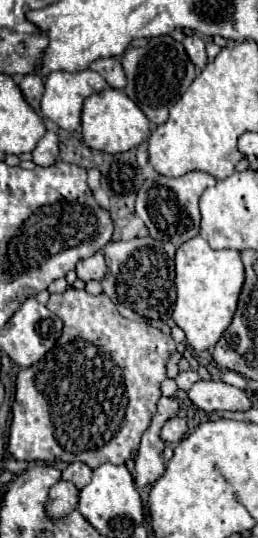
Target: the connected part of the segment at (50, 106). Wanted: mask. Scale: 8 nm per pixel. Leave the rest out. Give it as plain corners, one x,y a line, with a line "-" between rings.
92,69
76,73
52,71
44,79
44,85
46,91
42,97
42,115
70,133
80,129
84,99
106,89
104,77

